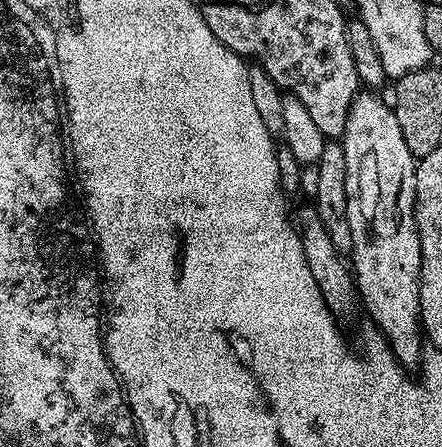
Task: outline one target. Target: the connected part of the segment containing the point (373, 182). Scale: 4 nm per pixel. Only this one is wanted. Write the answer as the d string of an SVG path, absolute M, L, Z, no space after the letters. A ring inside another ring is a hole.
M360 93L355 96L349 109L349 117L341 136L347 176L347 216L349 233L353 233L353 245L349 263L353 268L355 287L359 290L362 306L371 314L378 334L387 341L395 360L404 369L418 368L425 350L425 336L419 318L419 274L421 273L421 241L415 224L415 168L417 161L401 137L401 125L397 125L392 104L378 99L375 93Z

